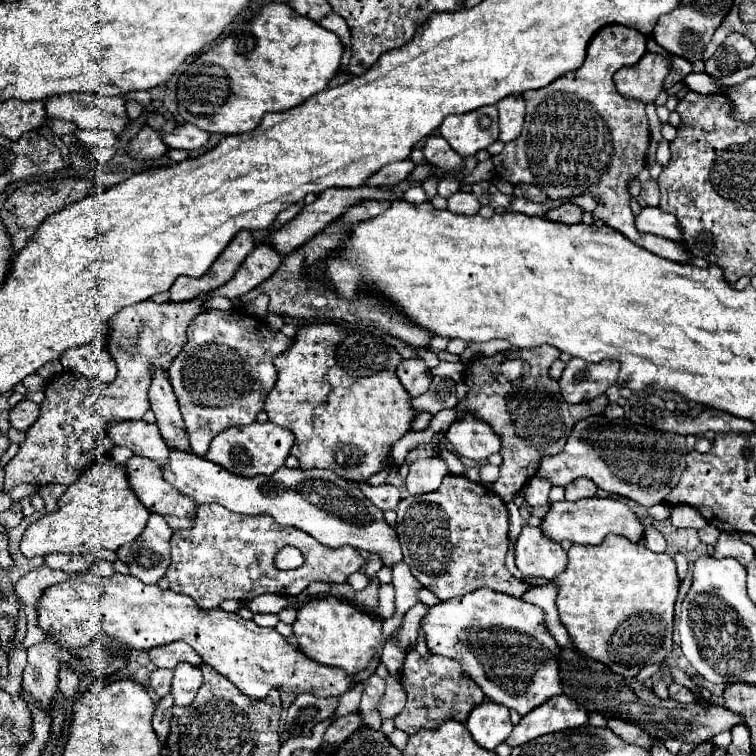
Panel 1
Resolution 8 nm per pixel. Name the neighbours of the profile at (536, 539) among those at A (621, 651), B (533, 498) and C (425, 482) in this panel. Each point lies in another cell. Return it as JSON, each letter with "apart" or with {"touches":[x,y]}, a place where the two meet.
{"A":{"touches":[564,569]},"B":"apart","C":"apart"}

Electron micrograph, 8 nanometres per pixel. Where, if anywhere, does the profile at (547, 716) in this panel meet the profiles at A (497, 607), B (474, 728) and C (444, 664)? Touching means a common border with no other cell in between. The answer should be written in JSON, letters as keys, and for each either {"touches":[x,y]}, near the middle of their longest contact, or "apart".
{"A":{"touches":[541,704]},"B":{"touches":[509,734]},"C":"apart"}

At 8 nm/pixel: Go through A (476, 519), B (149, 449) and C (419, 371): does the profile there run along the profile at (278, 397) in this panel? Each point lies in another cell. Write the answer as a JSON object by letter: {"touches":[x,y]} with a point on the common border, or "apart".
{"A":"apart","B":"apart","C":{"touches":[401,382]}}

